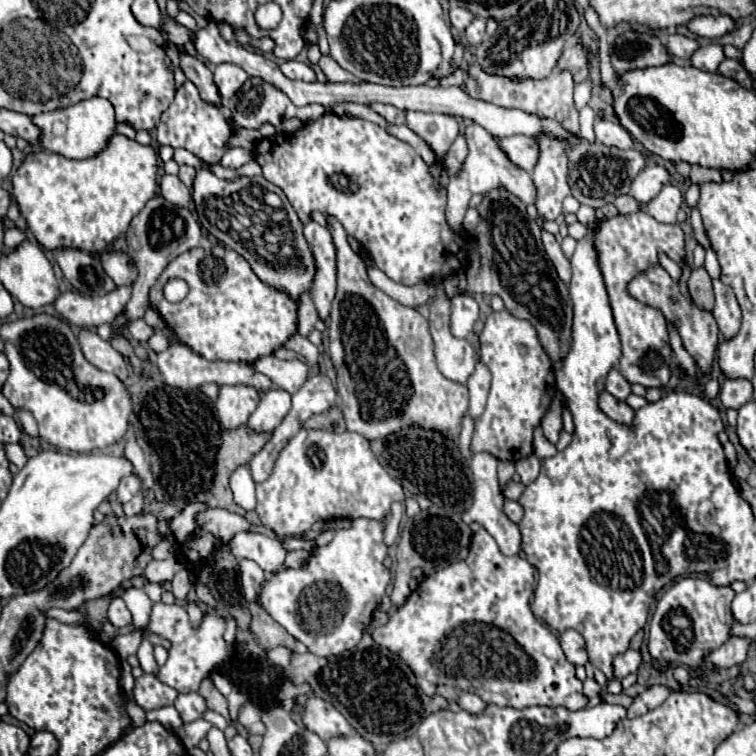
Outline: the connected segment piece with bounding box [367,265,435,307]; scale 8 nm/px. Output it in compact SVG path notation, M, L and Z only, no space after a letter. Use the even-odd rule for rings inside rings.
M367 265L367 275L369 275L369 281L377 289L381 289L383 293L387 293L389 297L393 297L395 301L399 301L401 305L407 305L407 307L427 305L429 299L435 295L435 289L429 283L419 283L413 287L399 285L395 281L391 281L383 271L379 271L377 267L371 267L371 265Z

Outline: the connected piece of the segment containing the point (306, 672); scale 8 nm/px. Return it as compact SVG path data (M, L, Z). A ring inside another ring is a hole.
M363 633L359 645L337 657L315 657L313 653L293 653L289 667L283 669L283 677L295 685L311 685L317 697L323 697L343 717L349 725L375 747L385 747L387 743L417 733L419 723L433 711L445 709L447 701L439 695L427 697L419 693L419 685L411 667L395 657L389 649L375 645L369 633Z

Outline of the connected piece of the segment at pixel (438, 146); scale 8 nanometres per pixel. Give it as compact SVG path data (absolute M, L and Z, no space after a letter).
M407 111L407 125L419 137L423 137L431 149L441 159L449 145L459 135L459 123L451 115L441 113L421 113L421 111Z

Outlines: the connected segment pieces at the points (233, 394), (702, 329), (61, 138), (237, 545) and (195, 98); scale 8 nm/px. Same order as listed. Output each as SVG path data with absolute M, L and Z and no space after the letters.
M225 385L221 387L219 399L217 399L217 415L223 427L227 429L237 429L239 425L247 425L251 413L255 411L255 407L259 405L259 391L251 389L249 385Z
M653 267L653 269L637 275L629 283L627 289L641 303L657 307L667 317L669 323L675 323L675 321L679 323L679 333L681 333L681 339L683 339L683 347L695 359L695 363L699 367L699 373L707 373L711 369L711 361L715 357L715 349L717 349L717 341L719 341L719 329L717 329L717 323L715 323L713 315L697 309L691 301L683 299L679 289L677 289L677 283L671 281L671 277L667 275L667 271L663 267Z
M91 97L71 107L65 107L65 109L55 109L51 113L39 113L31 119L33 119L33 125L41 129L37 145L41 149L53 151L67 159L87 159L87 157L97 155L107 145L109 137L115 133L115 123L117 123L113 105L103 97Z
M237 533L231 539L231 551L237 559L255 561L267 573L277 573L287 557L287 549L277 537L261 533Z
M187 81L181 89L177 89L173 103L169 105L169 109L163 113L161 123L157 125L157 141L161 145L169 145L173 149L187 149L193 155L197 155L201 161L205 163L219 163L219 159L223 157L225 149L225 141L231 135L231 127L227 125L227 117L229 117L229 109L227 107L215 107L205 103L199 97L197 87Z

